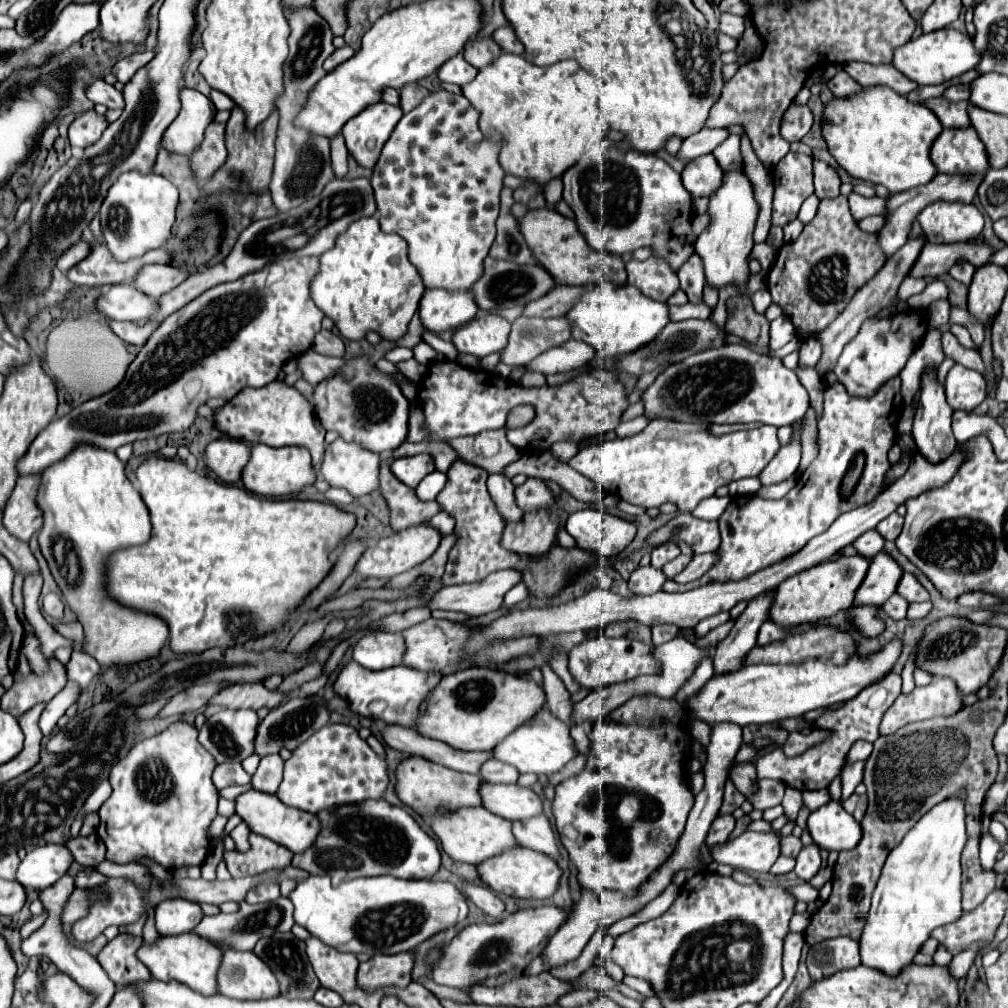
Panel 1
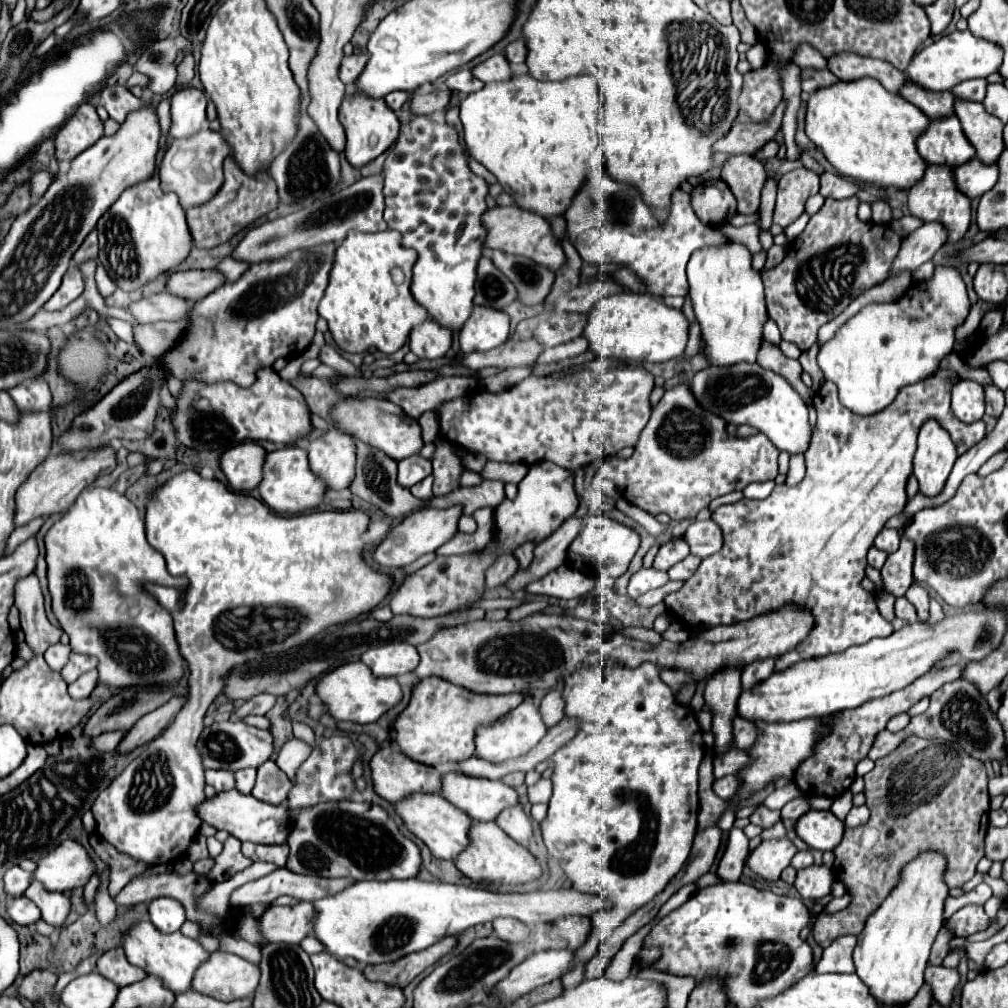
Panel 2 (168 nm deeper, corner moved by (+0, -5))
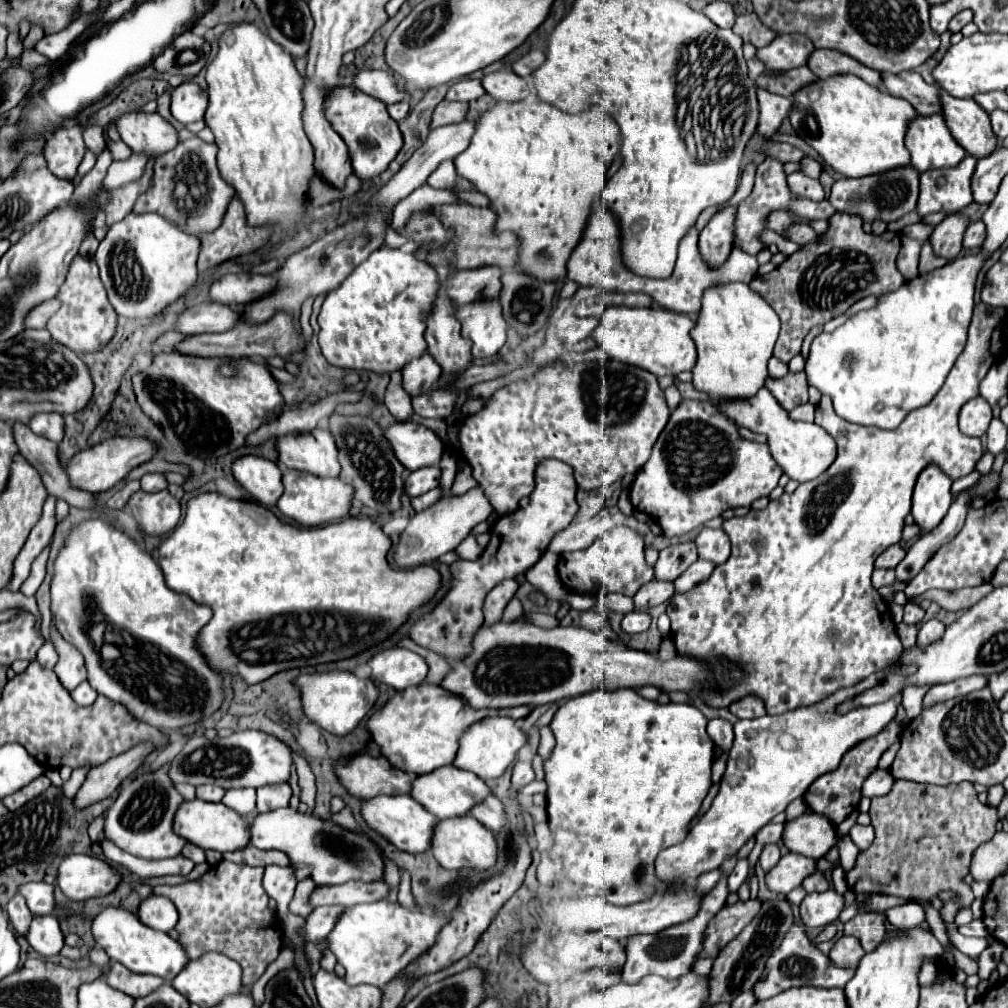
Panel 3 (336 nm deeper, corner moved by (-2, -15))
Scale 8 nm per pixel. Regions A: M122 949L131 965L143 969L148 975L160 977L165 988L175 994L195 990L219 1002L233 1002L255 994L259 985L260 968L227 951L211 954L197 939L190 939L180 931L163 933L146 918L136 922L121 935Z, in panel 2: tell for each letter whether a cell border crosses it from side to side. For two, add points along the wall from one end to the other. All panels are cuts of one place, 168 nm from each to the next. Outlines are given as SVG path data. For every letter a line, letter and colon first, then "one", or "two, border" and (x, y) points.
A: two, border (209, 954), (192, 975), (190, 981), (192, 989)

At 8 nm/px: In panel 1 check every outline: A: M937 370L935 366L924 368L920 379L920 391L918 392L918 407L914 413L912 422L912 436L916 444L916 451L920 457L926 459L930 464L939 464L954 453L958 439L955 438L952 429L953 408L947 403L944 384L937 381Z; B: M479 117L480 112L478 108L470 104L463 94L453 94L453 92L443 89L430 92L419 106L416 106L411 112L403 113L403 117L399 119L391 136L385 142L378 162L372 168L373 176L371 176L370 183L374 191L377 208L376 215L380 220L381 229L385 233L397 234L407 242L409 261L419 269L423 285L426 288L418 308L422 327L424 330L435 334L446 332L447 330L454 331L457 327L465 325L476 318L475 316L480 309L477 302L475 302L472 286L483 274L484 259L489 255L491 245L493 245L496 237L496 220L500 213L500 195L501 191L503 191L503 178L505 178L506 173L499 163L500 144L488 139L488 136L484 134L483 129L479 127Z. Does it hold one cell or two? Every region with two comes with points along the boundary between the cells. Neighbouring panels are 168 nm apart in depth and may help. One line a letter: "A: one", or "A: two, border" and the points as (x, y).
A: one
B: two, border (426, 289), (435, 287), (471, 289)

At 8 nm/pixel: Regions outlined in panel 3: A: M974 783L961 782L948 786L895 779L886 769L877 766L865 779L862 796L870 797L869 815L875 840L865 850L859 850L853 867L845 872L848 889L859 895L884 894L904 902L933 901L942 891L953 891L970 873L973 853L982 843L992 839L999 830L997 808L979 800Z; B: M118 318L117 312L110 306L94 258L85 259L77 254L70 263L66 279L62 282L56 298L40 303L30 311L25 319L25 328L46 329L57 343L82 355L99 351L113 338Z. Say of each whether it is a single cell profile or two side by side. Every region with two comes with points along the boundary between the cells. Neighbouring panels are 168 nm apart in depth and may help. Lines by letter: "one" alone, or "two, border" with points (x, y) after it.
A: two, border (895, 779), (887, 792), (871, 798)
B: two, border (56, 298), (61, 302), (61, 305), (48, 319), (46, 328)

